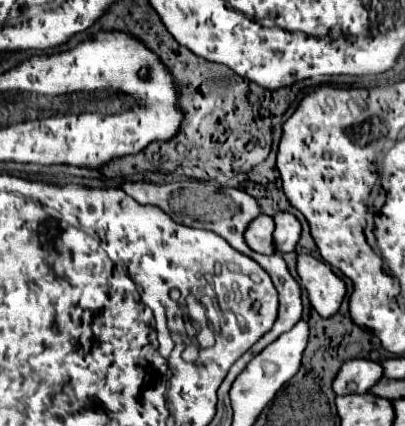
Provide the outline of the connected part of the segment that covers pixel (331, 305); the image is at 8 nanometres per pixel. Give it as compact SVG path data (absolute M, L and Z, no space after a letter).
M313 255L297 257L297 273L315 311L321 317L333 317L345 299L345 281L337 277L325 261L315 259Z

